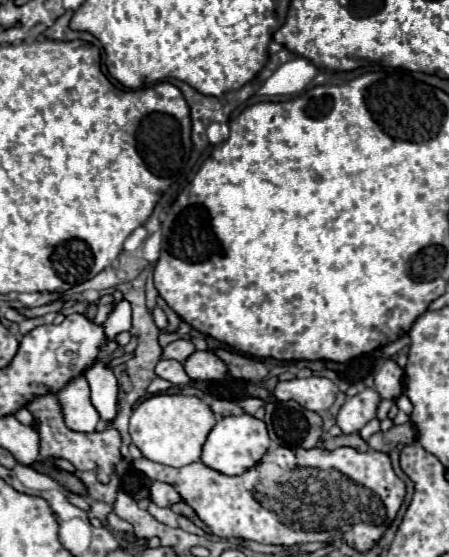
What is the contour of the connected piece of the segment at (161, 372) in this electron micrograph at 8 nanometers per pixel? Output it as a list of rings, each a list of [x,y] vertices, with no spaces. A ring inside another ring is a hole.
[[[162,359],[158,365],[156,365],[156,375],[170,381],[172,385],[188,385],[190,377],[186,375],[182,363],[178,361],[168,361],[168,359]]]

